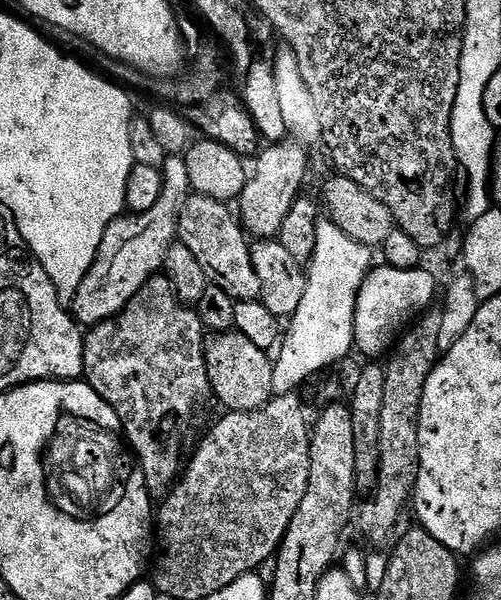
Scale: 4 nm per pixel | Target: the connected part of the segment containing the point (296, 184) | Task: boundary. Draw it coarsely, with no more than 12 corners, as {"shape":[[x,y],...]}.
{"shape":[[297,140],[257,154],[239,199],[239,221],[276,239],[309,170]]}

